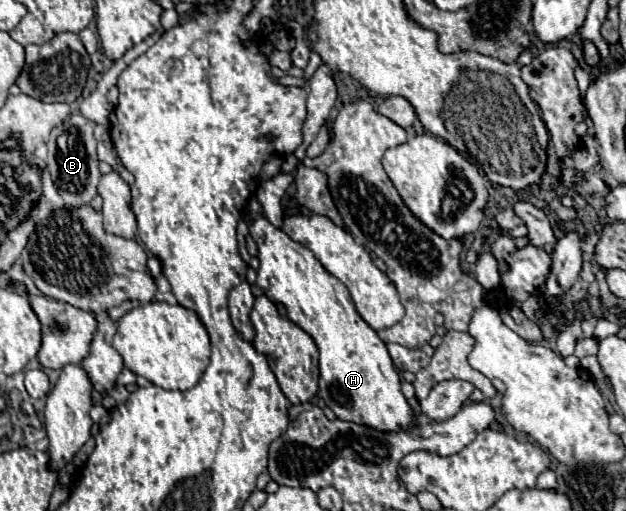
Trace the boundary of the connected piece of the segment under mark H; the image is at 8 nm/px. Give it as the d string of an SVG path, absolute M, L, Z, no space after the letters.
M266 217L254 219L250 235L258 243L260 259L256 285L268 299L282 303L288 319L314 339L320 351L320 397L336 417L376 431L406 431L406 427L414 427L414 409L402 395L400 375L386 343L358 315L344 283L330 275L310 249L292 241Z

